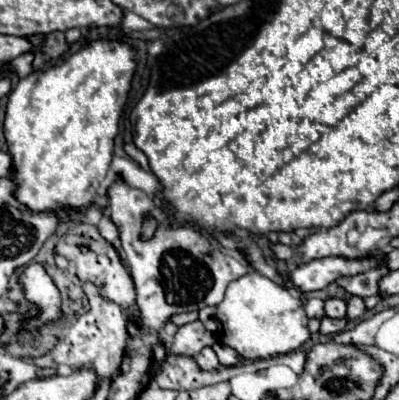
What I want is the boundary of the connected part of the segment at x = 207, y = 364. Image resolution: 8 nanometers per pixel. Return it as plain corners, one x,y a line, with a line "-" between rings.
204,348
196,358
194,358
200,366
200,370
206,370
206,372
214,372
220,368
220,362
218,362
218,356
214,354
212,348

